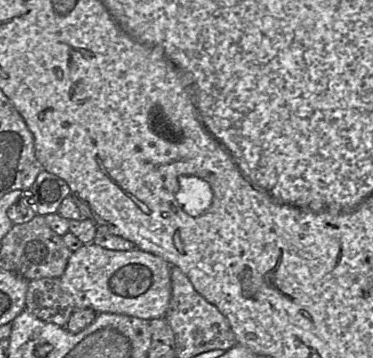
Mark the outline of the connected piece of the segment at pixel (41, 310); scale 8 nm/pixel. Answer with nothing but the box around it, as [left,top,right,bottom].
[26,277,75,328]

